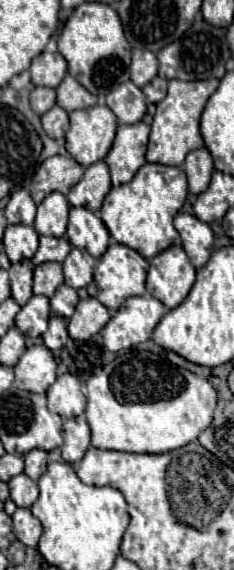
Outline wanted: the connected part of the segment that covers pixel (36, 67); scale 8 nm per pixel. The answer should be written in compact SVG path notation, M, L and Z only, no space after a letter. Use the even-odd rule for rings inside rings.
M43 52L31 62L31 82L35 86L57 88L67 74L67 62L59 52Z

